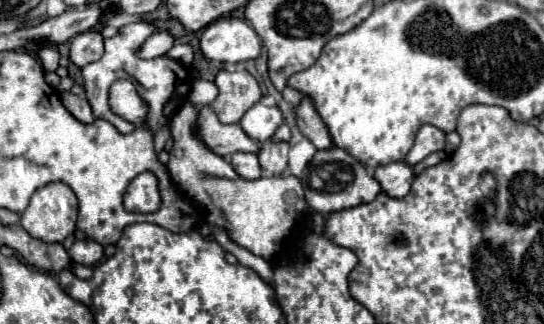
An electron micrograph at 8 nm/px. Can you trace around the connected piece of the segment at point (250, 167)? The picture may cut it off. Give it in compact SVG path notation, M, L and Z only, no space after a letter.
M237 152L237 154L233 154L231 164L233 164L233 168L235 168L243 178L247 178L247 180L261 178L261 166L259 166L259 162L257 162L257 154Z

